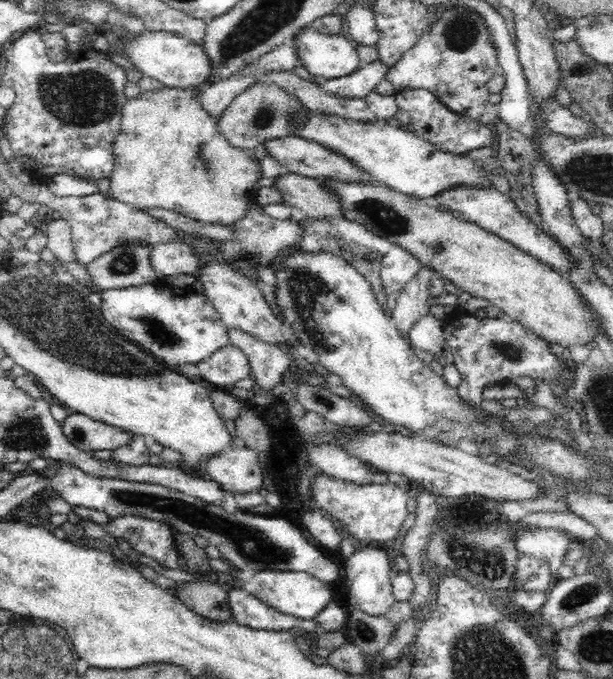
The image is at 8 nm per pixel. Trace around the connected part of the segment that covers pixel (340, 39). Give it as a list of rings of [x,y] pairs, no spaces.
[[[308,26],[293,38],[304,68],[319,80],[348,76],[358,68],[358,45],[344,34],[327,35]]]

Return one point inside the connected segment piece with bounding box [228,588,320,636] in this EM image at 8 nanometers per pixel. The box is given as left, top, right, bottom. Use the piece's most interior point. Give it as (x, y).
(249, 611)

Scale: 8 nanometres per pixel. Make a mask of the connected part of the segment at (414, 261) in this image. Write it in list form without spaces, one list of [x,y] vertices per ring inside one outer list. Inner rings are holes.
[[[391,244],[382,258],[381,281],[387,294],[400,294],[404,286],[418,274],[420,261],[401,246]]]

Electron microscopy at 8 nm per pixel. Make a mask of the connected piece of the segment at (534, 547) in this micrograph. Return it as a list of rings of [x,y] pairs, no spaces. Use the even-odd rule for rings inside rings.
[[[534,527],[516,531],[514,542],[518,552],[542,562],[544,560],[550,568],[564,565],[564,556],[574,544],[574,540],[563,530]]]

